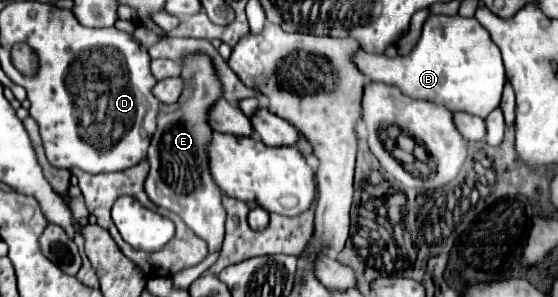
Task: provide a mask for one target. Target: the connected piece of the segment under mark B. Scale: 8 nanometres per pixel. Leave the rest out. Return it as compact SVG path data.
M429 16L423 24L417 46L403 58L357 50L353 62L369 80L395 84L411 98L429 100L451 112L461 110L479 118L487 118L487 114L499 106L505 84L505 68L497 44L475 18L463 16Z

